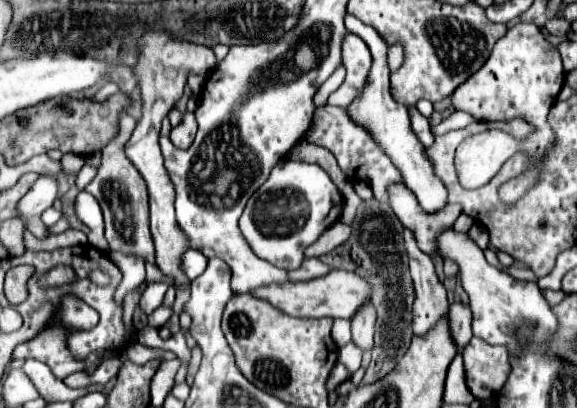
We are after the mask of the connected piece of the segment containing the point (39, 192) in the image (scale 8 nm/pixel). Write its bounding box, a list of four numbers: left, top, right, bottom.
[19,175,57,239]

